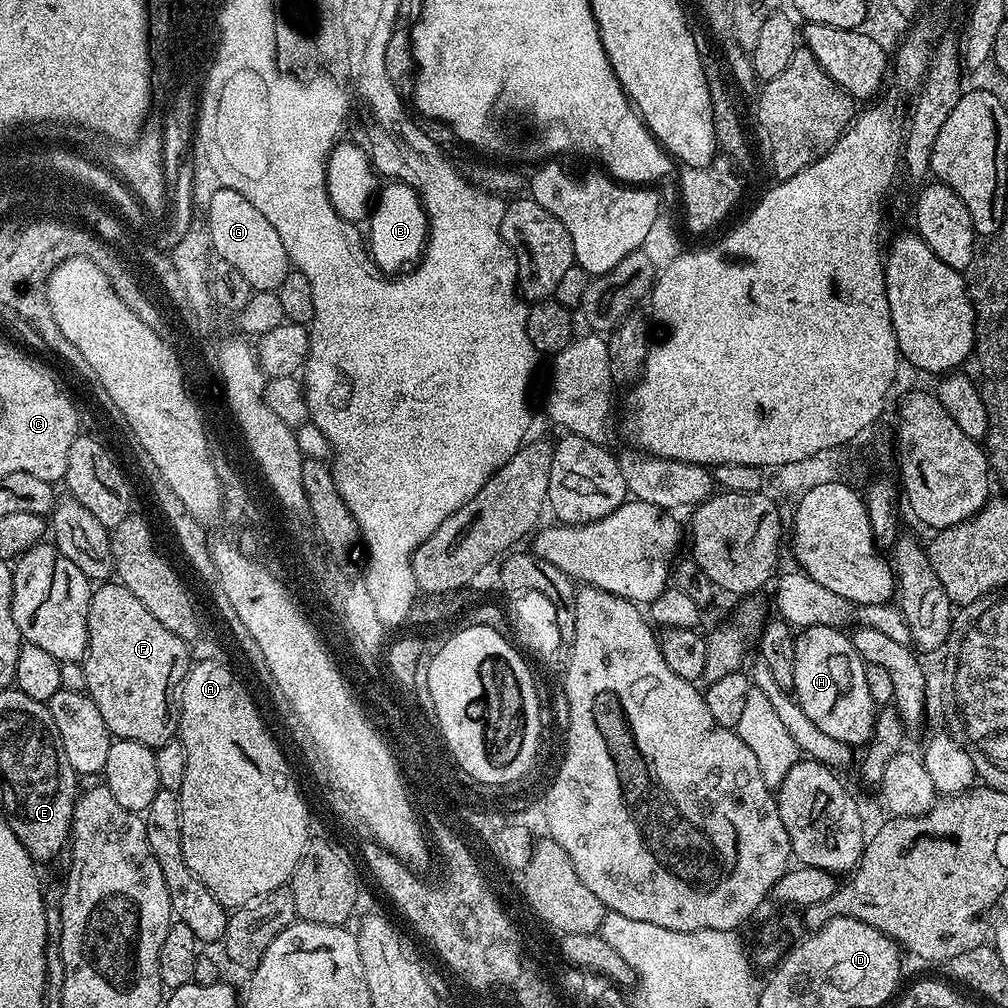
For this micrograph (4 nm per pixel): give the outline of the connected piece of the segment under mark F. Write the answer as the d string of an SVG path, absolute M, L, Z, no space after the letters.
M104 582L93 591L88 607L88 651L82 661L86 691L115 739L142 742L153 750L174 739L180 722L178 693L190 667L188 648L189 641L178 638L178 634L170 634L170 630L166 630L166 626L162 626L162 622L158 622L158 618L154 618L123 584Z

